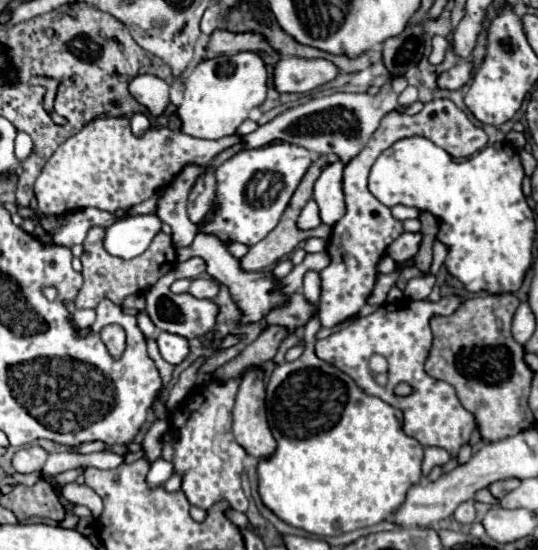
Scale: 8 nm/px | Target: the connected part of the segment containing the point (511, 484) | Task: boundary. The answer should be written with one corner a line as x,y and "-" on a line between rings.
518,479
497,481
497,483
489,485
489,491
491,491
491,495
493,495
493,497
501,499
503,495
507,495
507,493
509,493
509,489
511,489
511,491
515,491
515,489
517,489
517,487
519,487
519,485
521,484
521,481
522,480

